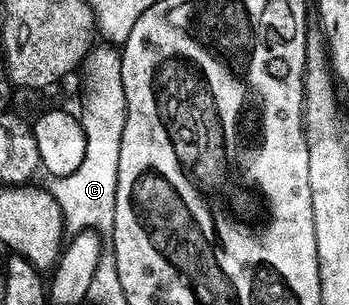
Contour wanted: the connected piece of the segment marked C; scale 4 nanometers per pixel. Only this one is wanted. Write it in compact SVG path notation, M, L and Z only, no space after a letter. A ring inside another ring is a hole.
M99 46L85 60L87 96L83 99L83 115L81 114L87 144L85 161L72 176L56 178L49 187L57 205L61 205L66 230L71 233L110 232L115 225L121 143L127 121L123 57L118 46Z

